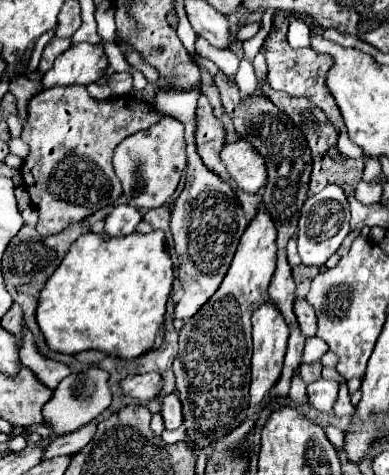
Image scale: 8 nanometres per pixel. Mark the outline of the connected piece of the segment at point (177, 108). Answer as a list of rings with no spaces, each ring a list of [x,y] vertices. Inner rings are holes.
[[[116,34],[116,44],[124,46],[126,62],[134,70],[142,72],[146,76],[146,80],[154,86],[154,90],[156,90],[154,110],[180,120],[186,128],[186,132],[184,132],[186,156],[188,156],[186,186],[180,192],[176,204],[172,208],[170,232],[172,232],[174,244],[176,244],[176,254],[178,254],[178,262],[180,262],[180,284],[182,284],[182,296],[180,296],[180,300],[176,300],[174,318],[190,320],[210,300],[210,296],[218,290],[220,282],[224,280],[228,266],[234,258],[236,244],[238,244],[242,232],[246,230],[248,222],[246,222],[246,216],[244,216],[232,188],[220,176],[216,176],[214,172],[210,174],[210,170],[204,166],[202,158],[196,152],[194,132],[196,132],[198,92],[196,90],[182,92],[182,90],[174,90],[174,88],[158,84],[158,76],[160,76],[158,70],[152,68],[150,64],[146,64],[146,60],[140,56],[138,50],[134,50],[130,44],[124,44],[118,34]]]

